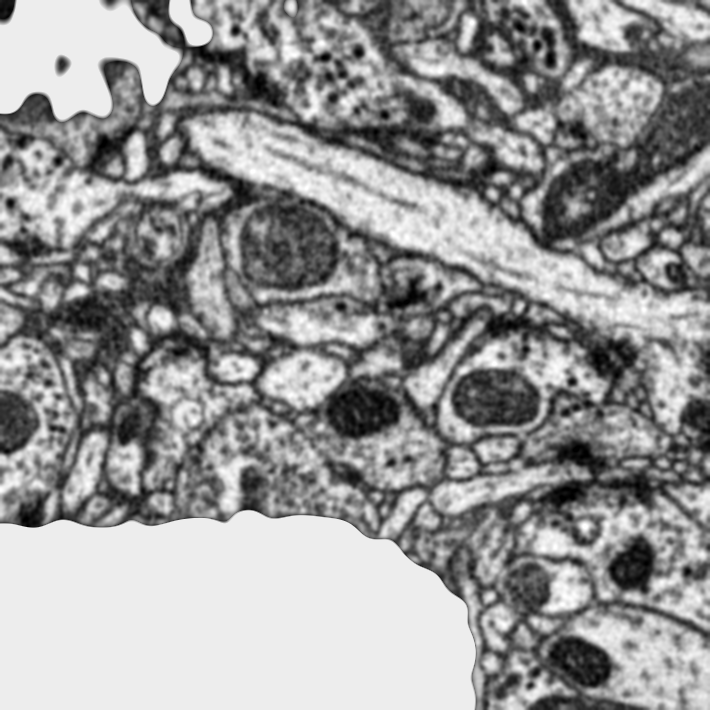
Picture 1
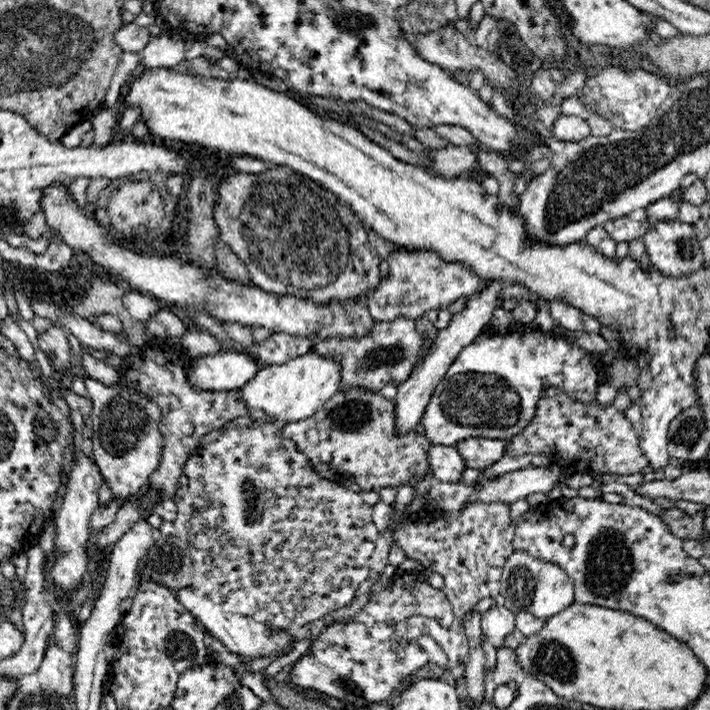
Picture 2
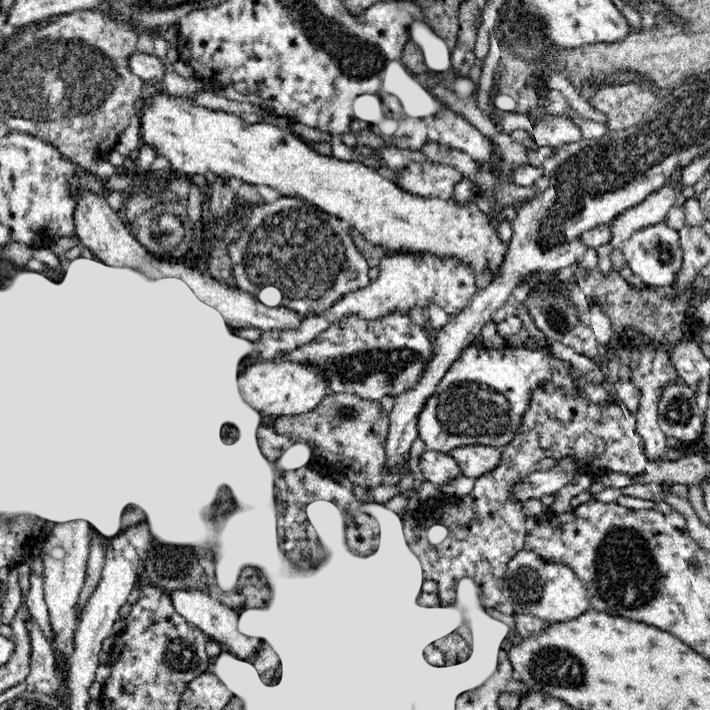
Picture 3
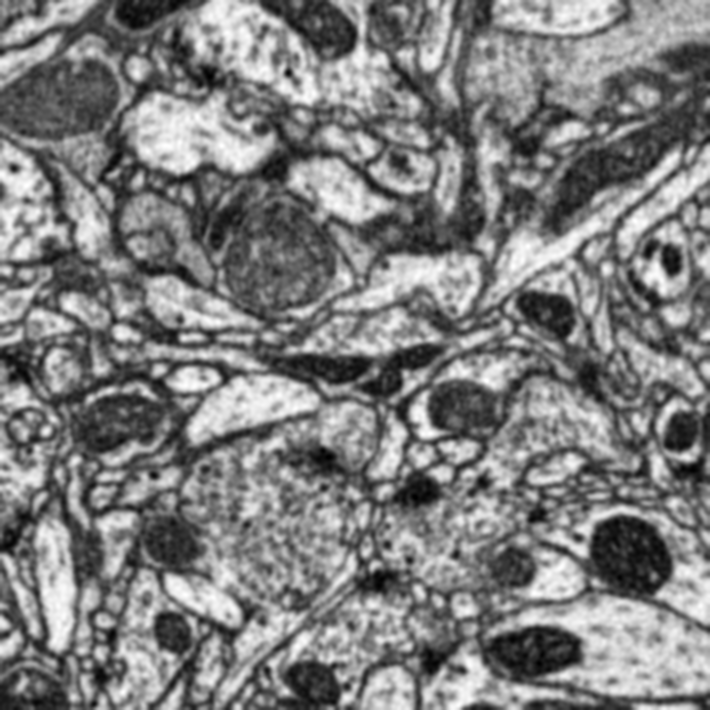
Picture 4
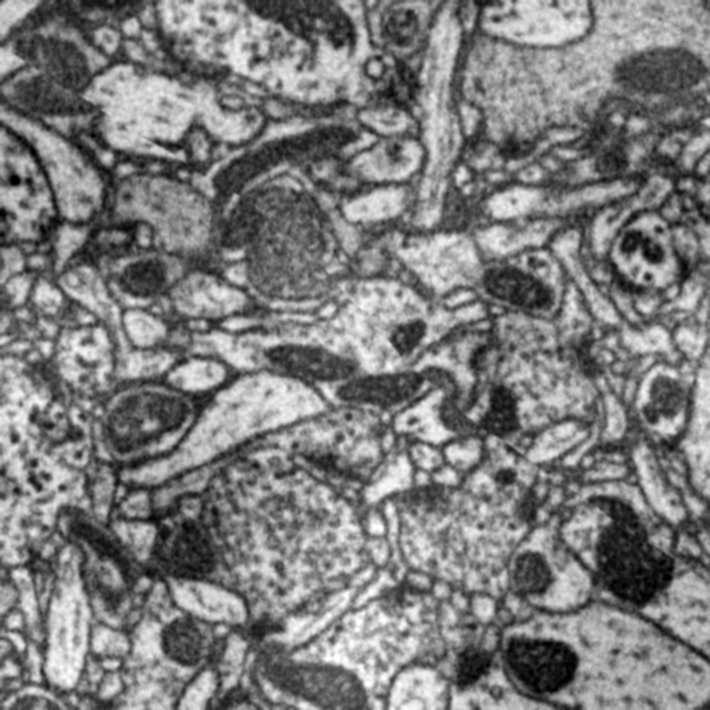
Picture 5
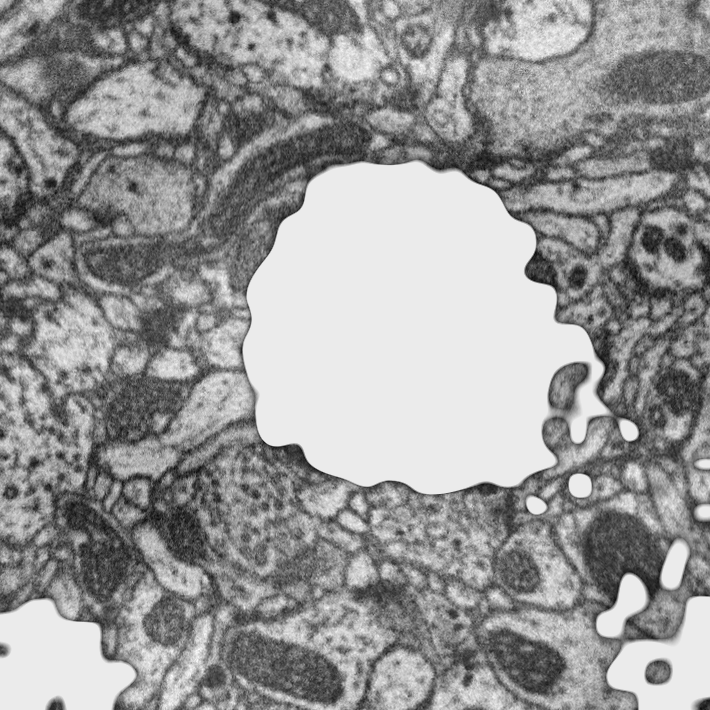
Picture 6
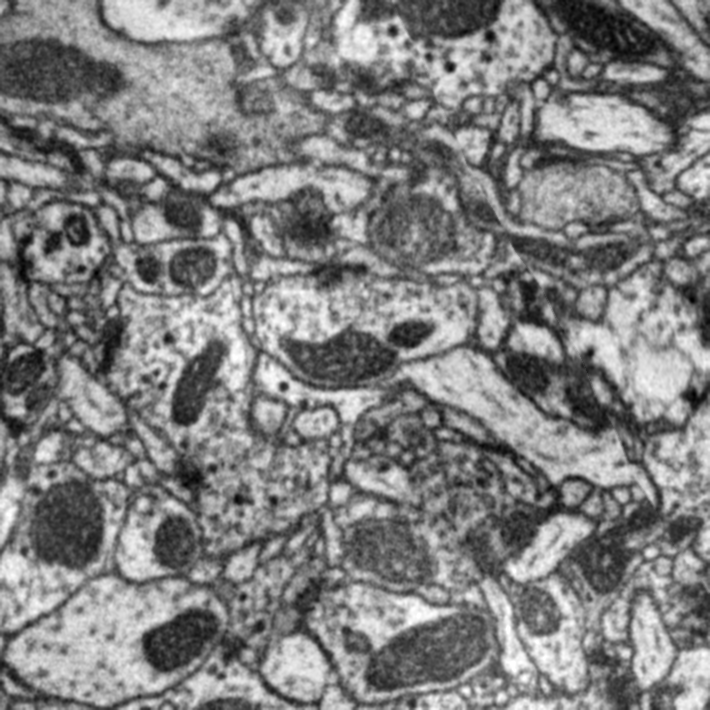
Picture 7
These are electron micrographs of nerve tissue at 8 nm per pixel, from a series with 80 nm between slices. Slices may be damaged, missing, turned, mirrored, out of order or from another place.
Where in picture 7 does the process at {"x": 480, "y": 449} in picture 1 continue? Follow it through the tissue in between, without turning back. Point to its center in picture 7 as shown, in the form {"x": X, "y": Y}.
{"x": 267, "y": 415}

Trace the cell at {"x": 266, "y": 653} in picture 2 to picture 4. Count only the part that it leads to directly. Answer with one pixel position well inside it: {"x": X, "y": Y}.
{"x": 196, "y": 593}

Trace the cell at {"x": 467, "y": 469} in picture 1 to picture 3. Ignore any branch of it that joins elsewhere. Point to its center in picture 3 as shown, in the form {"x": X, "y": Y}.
{"x": 439, "y": 468}

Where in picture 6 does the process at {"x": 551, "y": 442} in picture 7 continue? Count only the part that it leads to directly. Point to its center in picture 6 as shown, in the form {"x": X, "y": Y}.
{"x": 221, "y": 398}

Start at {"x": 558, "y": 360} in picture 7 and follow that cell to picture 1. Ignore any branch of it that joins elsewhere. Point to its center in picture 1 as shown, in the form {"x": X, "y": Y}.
{"x": 231, "y": 367}

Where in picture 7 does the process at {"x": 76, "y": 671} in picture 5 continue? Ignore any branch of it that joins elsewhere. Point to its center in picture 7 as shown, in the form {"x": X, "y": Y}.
{"x": 653, "y": 652}

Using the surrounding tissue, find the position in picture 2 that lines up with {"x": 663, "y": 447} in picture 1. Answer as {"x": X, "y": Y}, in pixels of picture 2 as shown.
{"x": 644, "y": 467}

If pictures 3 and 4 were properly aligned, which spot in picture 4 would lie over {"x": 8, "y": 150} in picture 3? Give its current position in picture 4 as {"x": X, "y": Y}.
{"x": 19, "y": 170}

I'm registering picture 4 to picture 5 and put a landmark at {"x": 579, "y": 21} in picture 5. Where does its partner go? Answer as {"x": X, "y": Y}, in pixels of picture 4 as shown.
{"x": 596, "y": 9}

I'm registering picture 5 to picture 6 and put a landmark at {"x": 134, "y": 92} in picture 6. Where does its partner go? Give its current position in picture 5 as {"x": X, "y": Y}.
{"x": 119, "y": 90}

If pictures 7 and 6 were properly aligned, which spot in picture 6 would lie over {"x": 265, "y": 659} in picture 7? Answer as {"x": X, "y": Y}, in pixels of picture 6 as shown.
{"x": 427, "y": 666}

